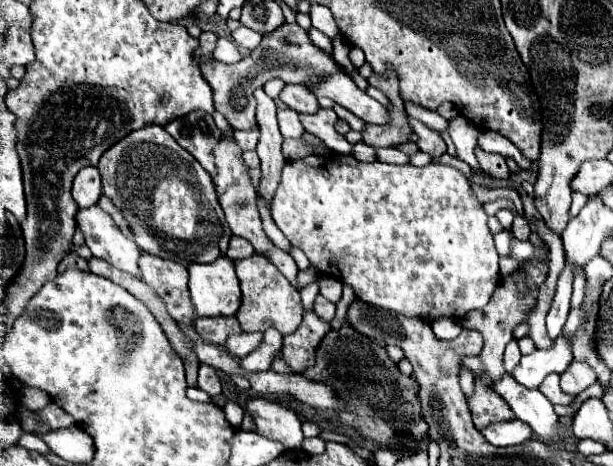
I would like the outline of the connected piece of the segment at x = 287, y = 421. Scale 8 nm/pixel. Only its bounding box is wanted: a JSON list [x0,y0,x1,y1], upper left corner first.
[245,400,303,450]

